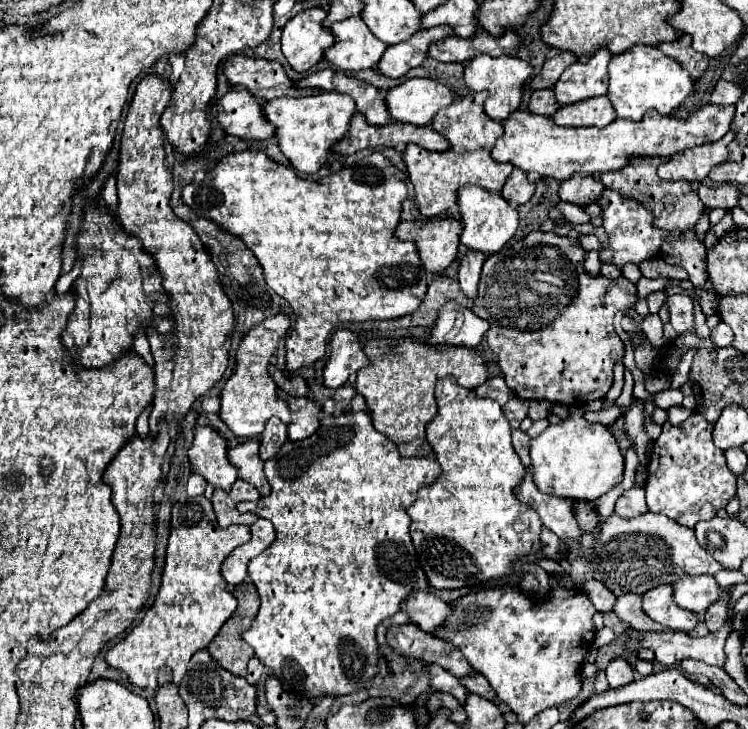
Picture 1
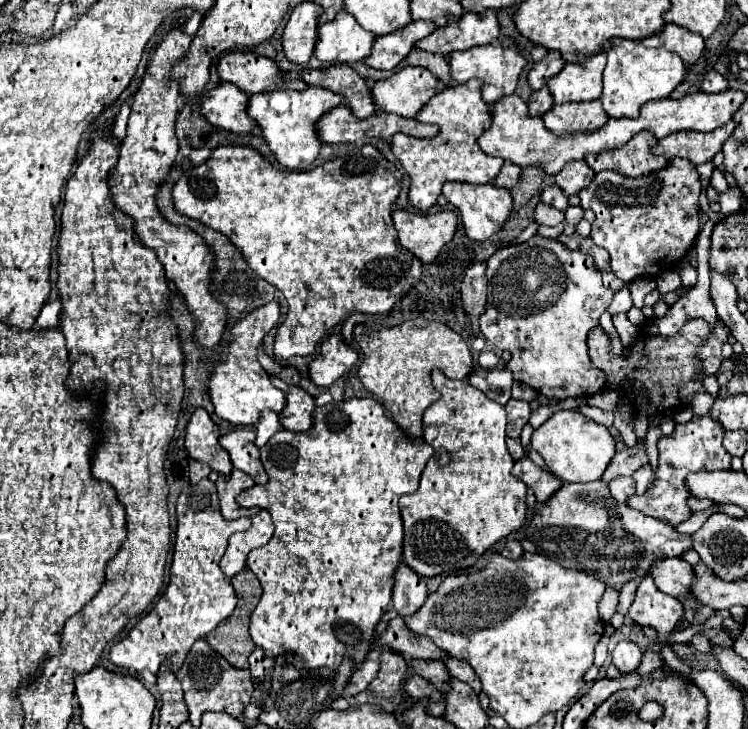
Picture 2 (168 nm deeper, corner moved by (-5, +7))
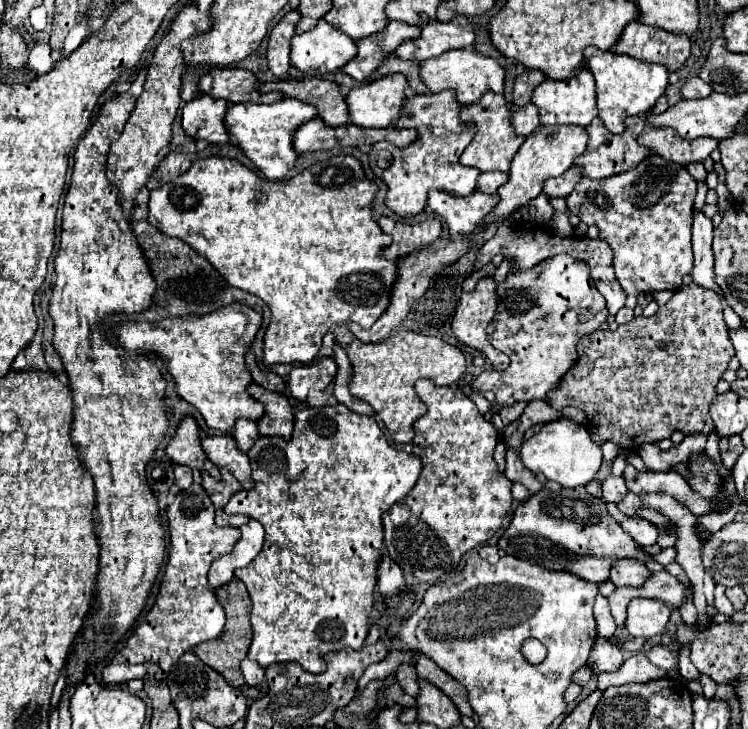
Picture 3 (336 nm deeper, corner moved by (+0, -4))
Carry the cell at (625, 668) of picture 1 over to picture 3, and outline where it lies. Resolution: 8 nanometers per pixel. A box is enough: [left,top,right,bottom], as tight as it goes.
[586,638,624,674]

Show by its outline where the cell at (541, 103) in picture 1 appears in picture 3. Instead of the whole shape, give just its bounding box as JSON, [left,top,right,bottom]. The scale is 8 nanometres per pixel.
[512,104,540,136]

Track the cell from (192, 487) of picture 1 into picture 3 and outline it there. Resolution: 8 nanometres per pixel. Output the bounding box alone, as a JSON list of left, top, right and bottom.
[174,466,192,490]

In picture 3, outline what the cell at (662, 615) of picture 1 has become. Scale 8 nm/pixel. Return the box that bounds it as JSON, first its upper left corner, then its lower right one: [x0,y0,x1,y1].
[626,598,670,638]

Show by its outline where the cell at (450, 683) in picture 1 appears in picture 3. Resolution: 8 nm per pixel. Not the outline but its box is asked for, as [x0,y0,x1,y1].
[396,664,418,696]

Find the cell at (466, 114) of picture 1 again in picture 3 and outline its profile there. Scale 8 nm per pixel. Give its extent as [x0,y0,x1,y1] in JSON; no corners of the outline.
[370,90,480,218]

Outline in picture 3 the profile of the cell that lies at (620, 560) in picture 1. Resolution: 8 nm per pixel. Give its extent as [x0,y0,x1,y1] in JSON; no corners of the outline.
[498,488,648,584]

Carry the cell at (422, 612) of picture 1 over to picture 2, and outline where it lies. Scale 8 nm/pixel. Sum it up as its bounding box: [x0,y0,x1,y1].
[393,563,429,617]

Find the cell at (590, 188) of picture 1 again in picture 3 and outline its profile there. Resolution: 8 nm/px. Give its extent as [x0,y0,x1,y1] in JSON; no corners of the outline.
[544,166,582,198]

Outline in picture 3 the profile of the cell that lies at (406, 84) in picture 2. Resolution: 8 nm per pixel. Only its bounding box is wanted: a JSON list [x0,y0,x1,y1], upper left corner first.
[346,74,408,128]

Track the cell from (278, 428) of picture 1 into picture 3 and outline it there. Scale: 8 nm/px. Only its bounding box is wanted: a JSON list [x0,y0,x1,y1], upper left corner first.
[232,418,260,452]

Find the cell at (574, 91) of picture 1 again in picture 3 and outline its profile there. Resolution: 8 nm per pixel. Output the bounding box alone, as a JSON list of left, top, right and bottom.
[532,68,598,126]

